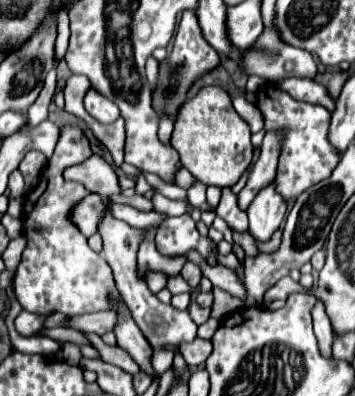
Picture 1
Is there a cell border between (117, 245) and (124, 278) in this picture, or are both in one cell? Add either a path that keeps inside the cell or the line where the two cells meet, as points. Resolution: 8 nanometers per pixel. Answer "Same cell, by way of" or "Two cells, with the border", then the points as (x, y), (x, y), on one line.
Same cell, by way of (124, 262)

